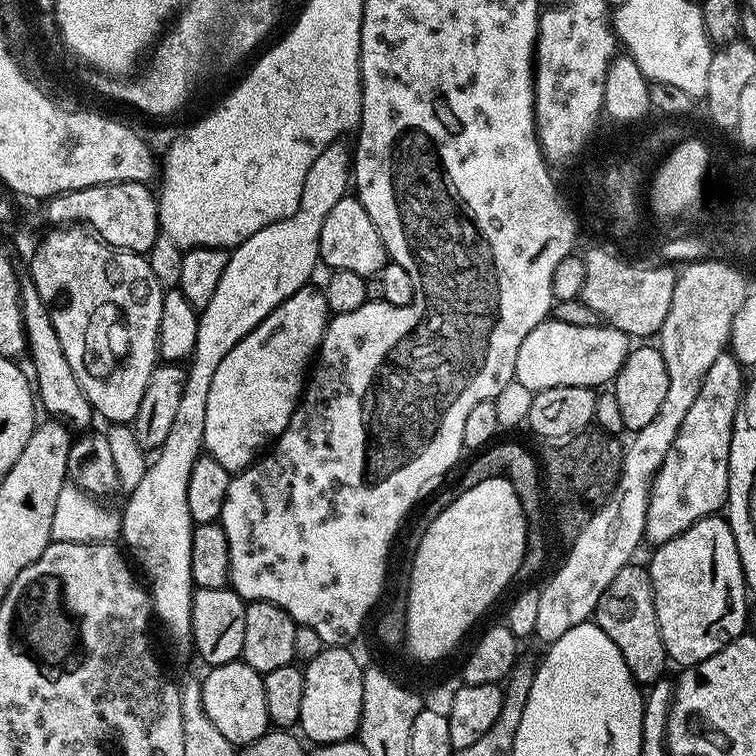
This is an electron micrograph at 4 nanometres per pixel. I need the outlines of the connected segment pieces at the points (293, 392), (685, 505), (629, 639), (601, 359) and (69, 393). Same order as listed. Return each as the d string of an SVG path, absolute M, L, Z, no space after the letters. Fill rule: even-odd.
M305 286L286 298L246 338L218 362L214 382L210 382L210 398L206 398L206 434L203 451L233 474L247 468L261 455L260 447L271 445L286 430L300 397L304 394L310 365L320 351L324 331L328 329L330 313L323 291Z
M725 354L714 358L714 362L699 381L699 384L701 383L700 389L697 390L696 397L692 400L692 405L685 410L684 417L681 418L680 424L678 420L678 427L675 429L674 435L672 436L672 445L668 448L668 453L662 462L662 466L656 471L655 476L652 477L652 486L648 494L648 509L646 510L646 522L644 523L644 540L647 541L647 543L652 543L652 546L659 546L670 542L670 538L682 534L694 522L698 522L707 516L717 515L717 513L725 507L728 499L728 459L730 458L730 442L732 441L732 424L741 411L742 393L746 387L746 376L743 376L740 372L743 372L742 365L740 365L732 355Z
M633 562L622 566L622 570L614 574L614 582L606 586L594 613L594 623L604 631L606 638L610 638L610 642L614 642L614 646L618 646L626 666L630 666L630 674L641 686L651 686L661 679L665 675L664 667L670 664L668 651L658 630L658 614L654 614L653 598L654 590L647 567L643 563Z
M549 318L534 326L534 330L526 334L526 342L518 346L514 378L533 393L554 386L582 386L596 390L615 381L629 351L630 338L622 330L607 326L570 326L570 322Z
M31 278L20 280L20 313L24 323L24 343L27 359L34 366L34 392L38 404L44 408L49 417L55 418L76 430L84 430L94 420L92 403L86 398L82 386L78 386L78 378L74 378L74 370L70 370L70 362L66 362L66 354L62 350L62 342L58 342L58 333L54 330L54 322L50 322L47 306L42 302L38 290Z

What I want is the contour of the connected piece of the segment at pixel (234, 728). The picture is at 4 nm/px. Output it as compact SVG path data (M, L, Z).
M243 659L225 664L213 664L200 680L202 706L210 714L210 722L218 726L218 731L237 746L243 746L262 738L270 730L266 712L266 690L264 677Z

